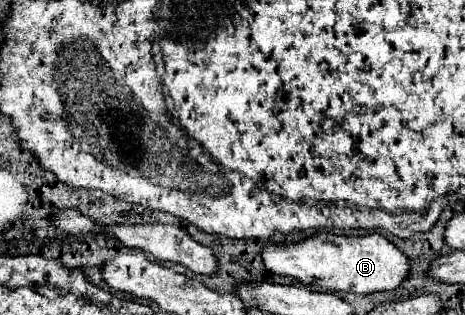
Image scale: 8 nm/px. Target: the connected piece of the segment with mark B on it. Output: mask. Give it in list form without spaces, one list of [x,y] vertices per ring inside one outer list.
[[[320,233],[296,243],[268,243],[262,247],[260,257],[268,271],[300,281],[302,285],[318,285],[328,291],[350,291],[350,293],[376,293],[396,289],[408,277],[406,255],[380,233],[364,237]]]

